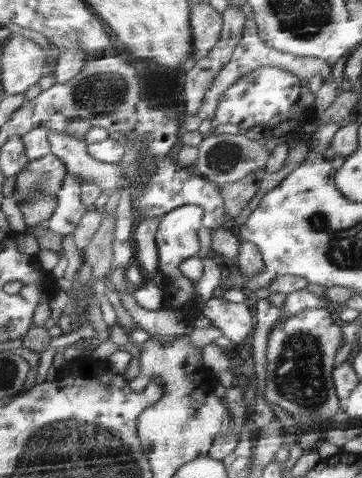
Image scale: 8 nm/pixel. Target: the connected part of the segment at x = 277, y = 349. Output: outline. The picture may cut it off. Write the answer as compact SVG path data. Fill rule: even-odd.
M323 307L306 309L297 315L290 315L281 323L277 322L269 335L266 400L278 404L297 421L312 419L315 423L327 422L344 410L345 402L336 387L336 360L339 349L345 345L345 337L343 325L337 325L331 313Z

